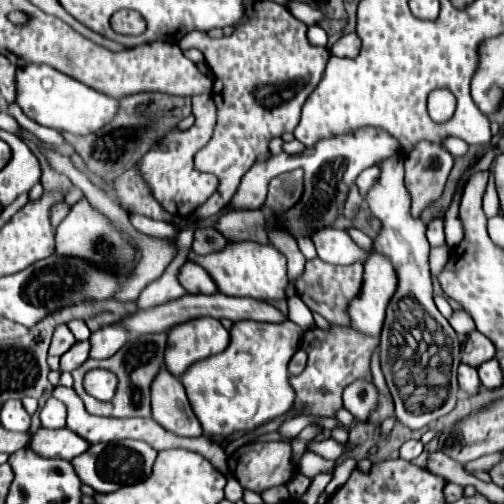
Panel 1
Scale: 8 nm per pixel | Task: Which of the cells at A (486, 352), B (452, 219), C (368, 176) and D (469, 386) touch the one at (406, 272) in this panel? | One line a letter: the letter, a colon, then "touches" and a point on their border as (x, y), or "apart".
A: touches (459, 352)
B: touches (443, 229)
C: touches (375, 180)
D: touches (457, 378)

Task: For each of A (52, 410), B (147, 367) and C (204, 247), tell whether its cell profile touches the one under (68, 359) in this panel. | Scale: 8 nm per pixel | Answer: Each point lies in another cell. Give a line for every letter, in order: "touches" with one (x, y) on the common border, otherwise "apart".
A: apart
B: touches (80, 365)
C: apart

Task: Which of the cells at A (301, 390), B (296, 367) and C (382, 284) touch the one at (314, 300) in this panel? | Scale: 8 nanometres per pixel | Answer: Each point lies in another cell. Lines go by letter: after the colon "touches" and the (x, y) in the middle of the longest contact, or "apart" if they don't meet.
A: touches (340, 325)
B: apart
C: touches (355, 296)

